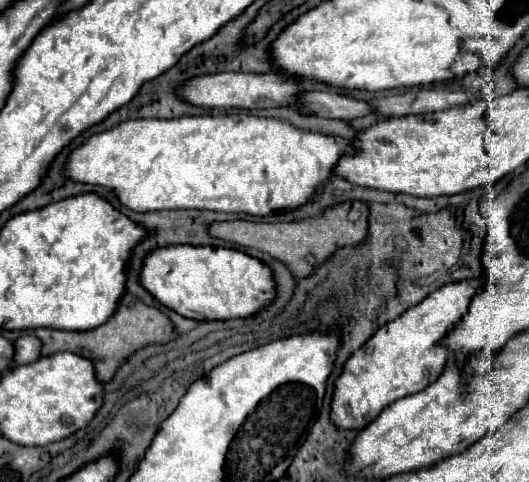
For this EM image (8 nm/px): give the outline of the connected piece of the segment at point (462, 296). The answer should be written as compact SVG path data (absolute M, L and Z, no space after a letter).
M477 278L477 280L465 280L465 284L449 284L445 288L431 292L423 302L409 308L407 312L403 312L399 318L387 322L385 326L381 326L369 338L369 342L365 342L357 352L353 352L353 356L345 362L343 372L335 380L335 390L333 390L333 398L331 398L331 422L333 422L333 426L337 430L343 430L343 428L345 430L363 430L391 402L405 398L405 396L411 396L411 394L417 394L423 388L427 388L429 384L433 384L439 378L439 374L445 370L445 364L449 358L449 352L443 346L439 346L439 340L449 332L449 328L453 324L457 324L461 320L463 312L469 306L469 300L483 286L485 286L485 278Z

